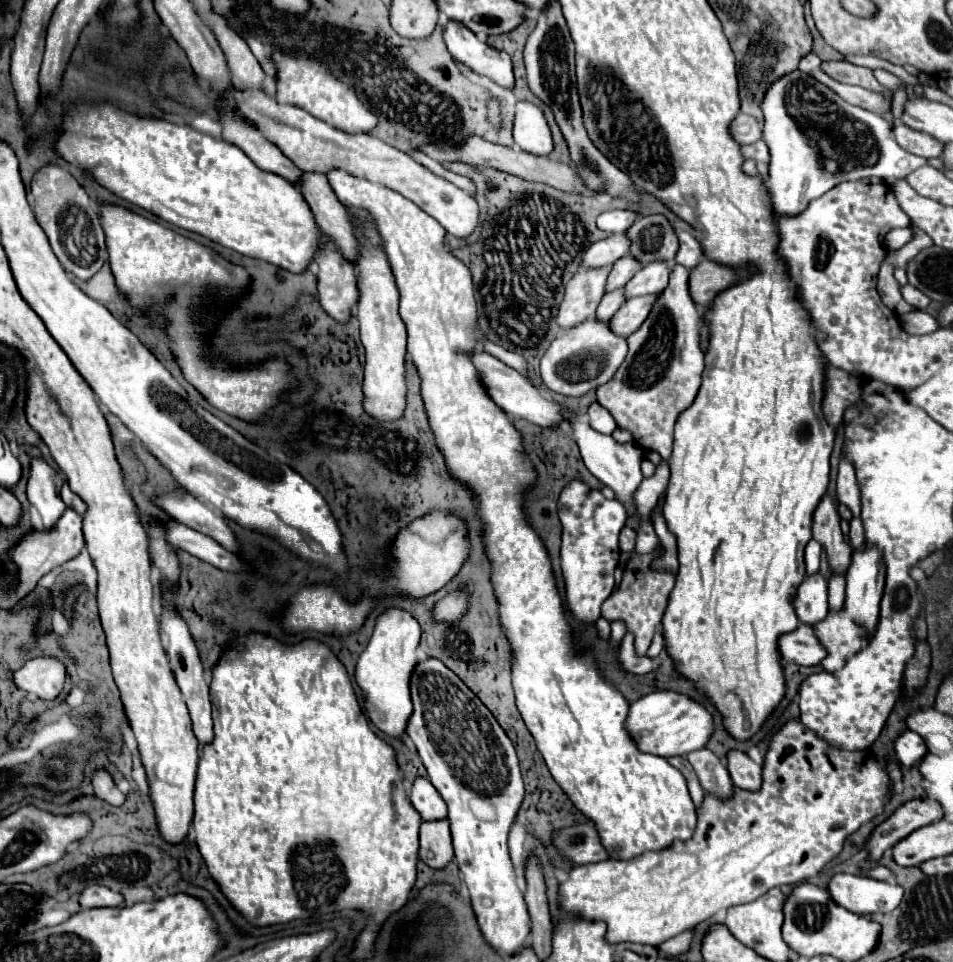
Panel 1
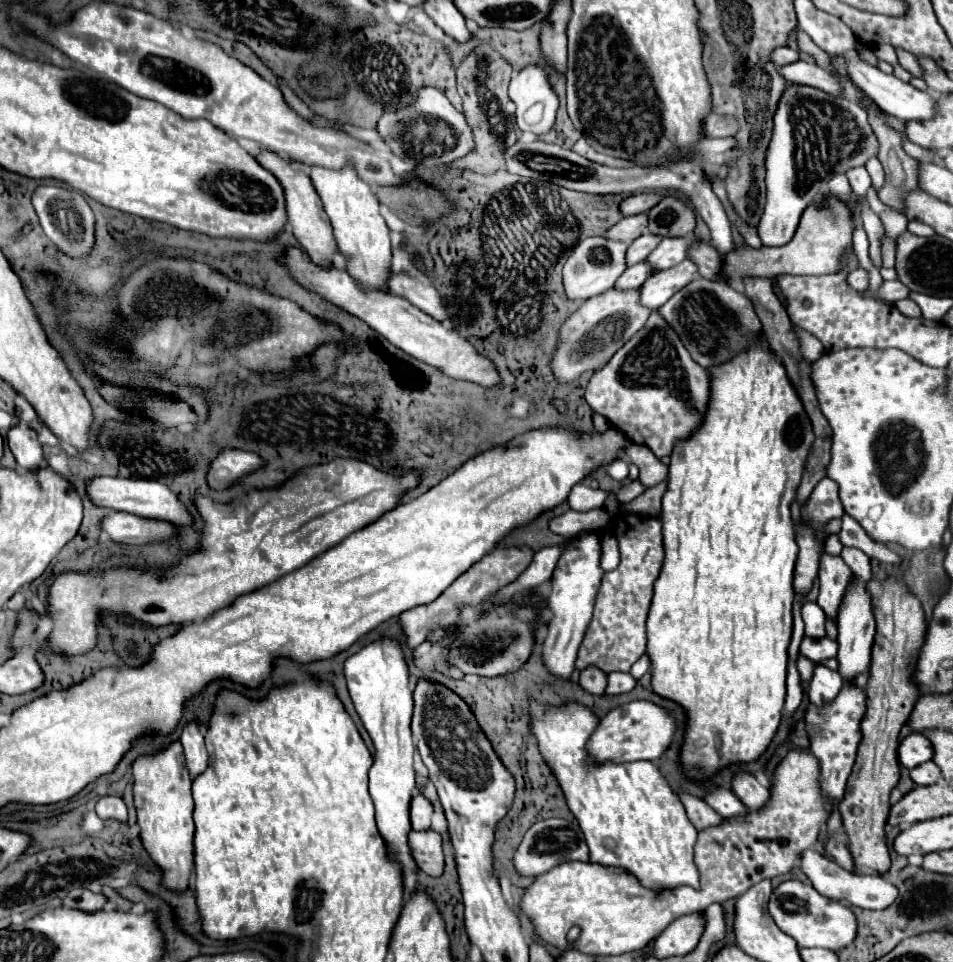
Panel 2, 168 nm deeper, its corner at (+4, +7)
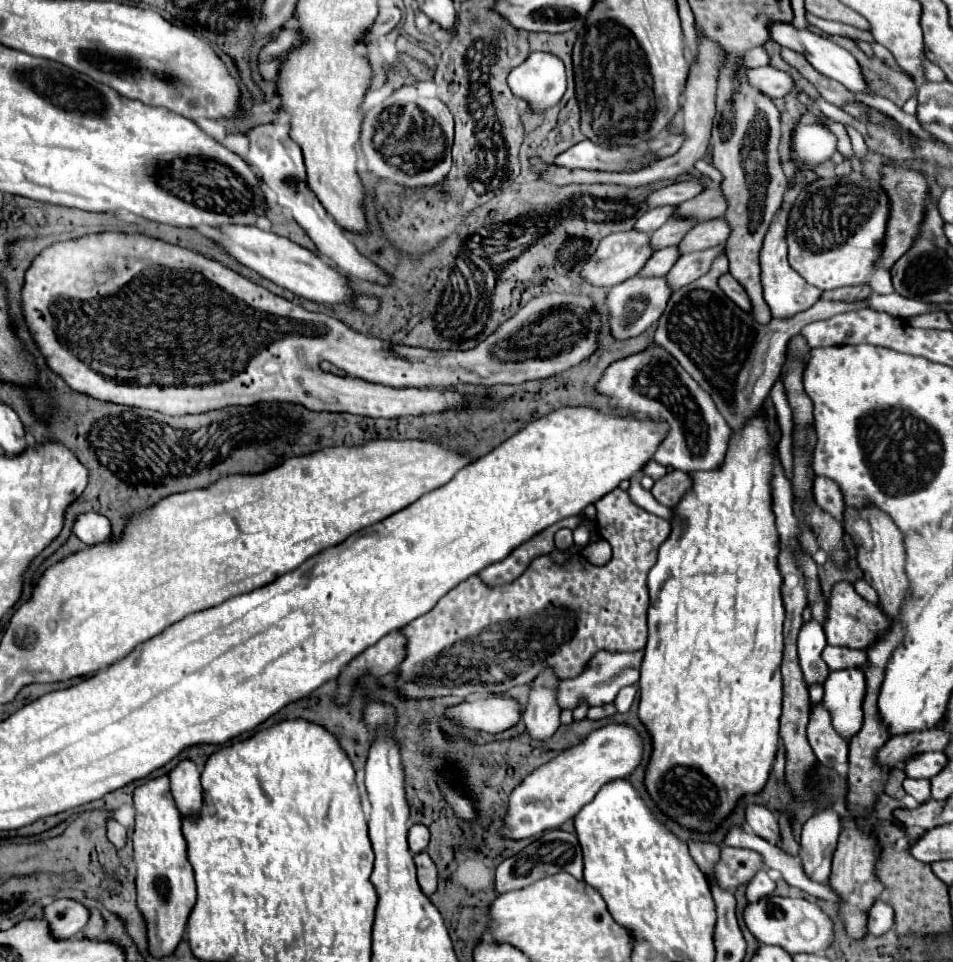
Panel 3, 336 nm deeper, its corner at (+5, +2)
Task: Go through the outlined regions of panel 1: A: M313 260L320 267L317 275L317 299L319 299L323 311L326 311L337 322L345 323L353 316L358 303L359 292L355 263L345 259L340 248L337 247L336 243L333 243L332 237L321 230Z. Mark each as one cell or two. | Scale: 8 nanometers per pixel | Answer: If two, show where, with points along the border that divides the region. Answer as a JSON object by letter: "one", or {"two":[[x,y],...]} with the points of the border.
{"A":"one"}

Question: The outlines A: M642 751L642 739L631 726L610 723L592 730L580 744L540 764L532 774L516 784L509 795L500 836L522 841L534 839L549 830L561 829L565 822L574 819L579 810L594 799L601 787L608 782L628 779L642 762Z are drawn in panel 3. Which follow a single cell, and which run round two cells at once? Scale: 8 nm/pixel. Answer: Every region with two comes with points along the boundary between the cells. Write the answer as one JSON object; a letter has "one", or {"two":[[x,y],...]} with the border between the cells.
{"A":"one"}

